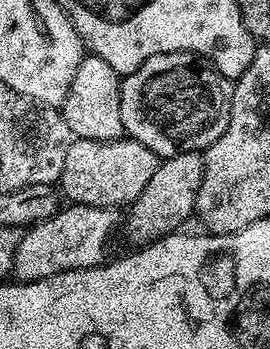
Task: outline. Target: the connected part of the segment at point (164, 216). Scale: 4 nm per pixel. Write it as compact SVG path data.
M186 151L162 160L153 173L153 181L141 189L141 195L134 199L127 215L127 231L132 244L146 245L162 239L164 235L178 232L187 218L195 215L197 193L203 180L203 157L198 151Z

